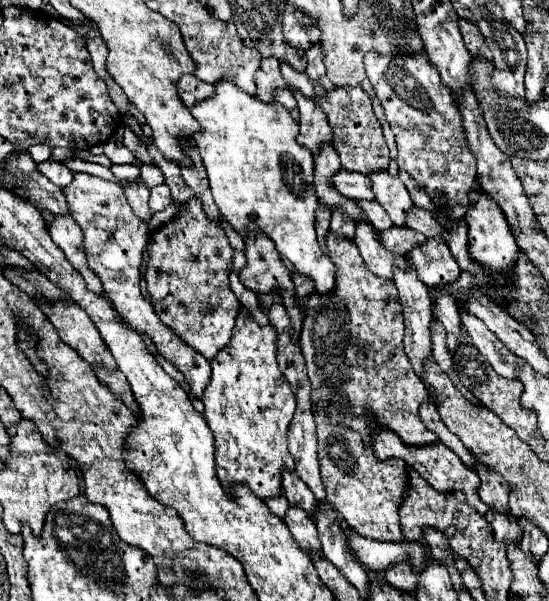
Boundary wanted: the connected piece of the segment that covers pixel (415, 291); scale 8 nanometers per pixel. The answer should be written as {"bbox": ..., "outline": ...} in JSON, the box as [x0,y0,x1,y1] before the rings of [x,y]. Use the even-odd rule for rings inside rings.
{"bbox":[394,264,432,374],"outline":[[[414,264],[406,272],[398,268],[394,272],[394,284],[398,288],[402,316],[404,316],[404,350],[410,358],[410,364],[416,374],[422,372],[422,364],[426,358],[432,356],[432,342],[430,342],[430,322],[432,322],[432,300],[430,290],[426,284],[414,276]]]}

